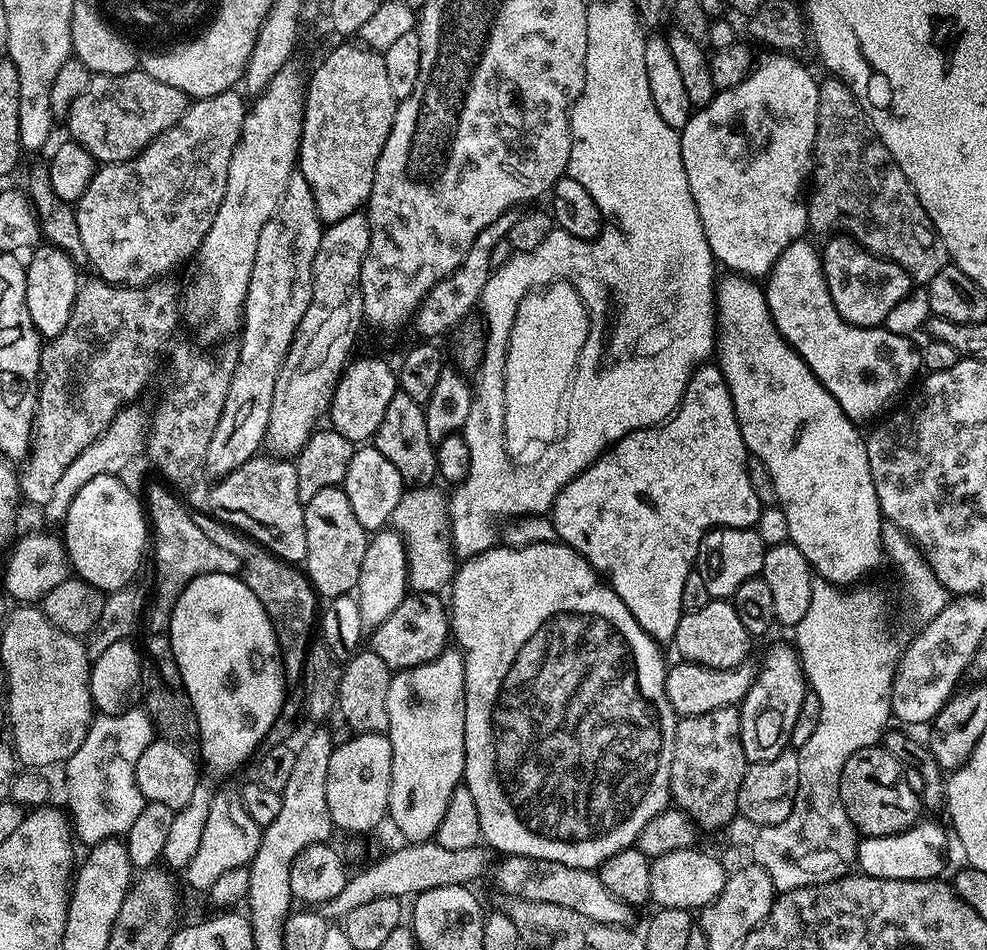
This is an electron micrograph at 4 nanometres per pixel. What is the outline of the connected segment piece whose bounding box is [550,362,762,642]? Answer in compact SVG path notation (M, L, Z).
M705 363L693 371L692 381L688 384L688 389L684 391L684 398L680 401L680 407L676 409L671 418L654 428L643 428L628 436L623 436L619 442L607 448L589 468L578 473L556 495L550 513L552 525L556 528L557 537L563 543L569 544L578 555L588 560L588 563L600 573L601 577L610 581L612 588L618 594L618 598L622 598L622 602L630 610L630 614L634 614L634 618L638 622L638 626L642 626L642 630L649 632L652 639L657 642L675 641L676 627L683 613L682 586L686 583L686 574L690 574L694 570L698 546L702 542L702 538L713 528L751 528L759 522L762 505L758 494L754 494L754 486L750 486L750 478L748 477L749 455L748 448L744 445L742 438L742 430L738 426L736 407L732 401L728 383L724 380L724 375L715 363Z

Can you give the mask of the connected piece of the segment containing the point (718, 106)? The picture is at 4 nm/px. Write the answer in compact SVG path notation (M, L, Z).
M645 39L646 46L646 82L650 82L650 98L654 98L654 110L658 110L658 118L666 122L666 126L679 130L680 149L682 150L682 166L686 170L686 182L690 182L690 194L694 198L694 206L698 210L698 218L702 218L702 230L706 234L706 242L712 251L712 259L717 265L729 268L740 276L764 276L767 277L776 267L780 256L784 253L792 241L799 240L805 235L808 228L808 205L805 200L806 181L810 176L810 169L814 164L814 149L816 147L816 115L818 114L818 94L820 86L817 77L812 77L792 54L768 54L760 65L753 67L742 82L733 88L725 88L717 91L716 97L704 108L695 109L688 120L690 105L686 98L686 89L682 78L678 75L678 66L674 66L674 58L670 58L667 39Z

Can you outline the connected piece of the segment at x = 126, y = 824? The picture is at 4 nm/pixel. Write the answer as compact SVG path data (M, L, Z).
M140 706L117 716L97 715L88 725L88 733L82 746L74 750L74 754L62 768L64 780L68 783L68 808L72 811L70 820L74 825L75 839L79 843L81 840L87 846L95 846L103 844L105 840L123 837L130 830L134 818L142 814L146 801L136 786L136 767L138 758L142 758L142 750L146 750L146 746L150 746L153 739L152 719Z

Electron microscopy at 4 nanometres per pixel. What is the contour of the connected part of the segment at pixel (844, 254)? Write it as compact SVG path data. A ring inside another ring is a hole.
M832 238L829 240L832 241L822 248L822 267L826 286L830 290L830 298L838 310L838 314L842 314L842 318L847 324L853 324L859 328L881 327L886 314L890 314L890 310L894 310L894 306L898 306L898 302L902 302L902 298L906 298L906 294L914 291L914 282L910 278L910 274L906 270L902 270L902 266L898 266L892 260L865 252L859 243L853 242L851 239Z

